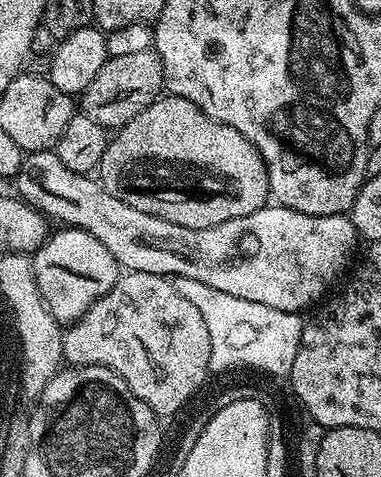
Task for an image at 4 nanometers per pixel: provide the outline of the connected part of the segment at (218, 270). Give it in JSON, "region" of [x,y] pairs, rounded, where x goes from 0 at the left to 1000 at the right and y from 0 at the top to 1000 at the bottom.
{"region":[[[144,327],[131,329],[131,340],[110,344],[108,375],[89,390],[60,392],[50,407],[76,430],[105,440],[121,459],[152,457],[173,476],[223,482],[249,495],[249,503],[260,503],[270,520],[302,537],[310,560],[331,568],[522,587],[575,612],[596,612],[638,629],[669,629],[680,637],[701,637],[701,646],[732,646],[766,658],[801,654],[822,631],[829,635],[856,614],[850,608],[903,570],[927,522],[942,509],[924,455],[906,449],[816,453],[735,428],[698,428],[648,453],[609,457],[554,478],[480,478],[417,453],[365,444],[365,436],[344,436],[344,428],[323,428],[323,419],[302,419],[302,411],[291,411],[291,403],[281,403],[252,371],[192,365],[186,352]]]}

